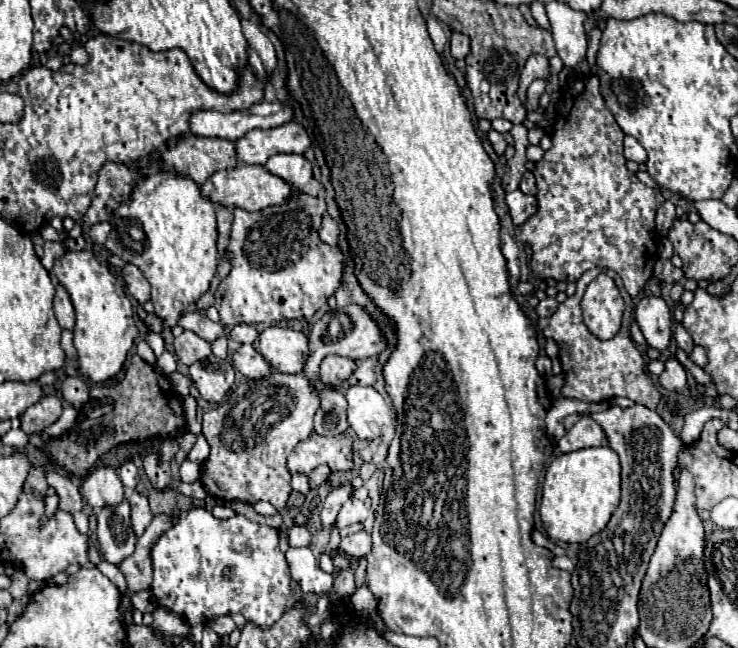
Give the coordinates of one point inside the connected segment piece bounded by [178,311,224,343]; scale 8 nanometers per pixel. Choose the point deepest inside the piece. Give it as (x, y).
(198, 322)

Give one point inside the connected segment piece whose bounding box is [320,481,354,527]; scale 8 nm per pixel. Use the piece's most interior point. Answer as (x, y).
(332, 503)

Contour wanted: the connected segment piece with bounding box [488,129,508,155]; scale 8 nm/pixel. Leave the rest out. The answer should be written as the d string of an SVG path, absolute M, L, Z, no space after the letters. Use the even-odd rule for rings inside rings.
M492 129L492 131L488 131L488 139L490 139L492 149L496 151L496 155L504 155L504 149L506 149L506 145L508 145L508 143L504 141L504 137Z

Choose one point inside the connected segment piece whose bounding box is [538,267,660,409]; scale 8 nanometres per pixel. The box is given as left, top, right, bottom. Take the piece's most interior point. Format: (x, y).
(594, 371)

